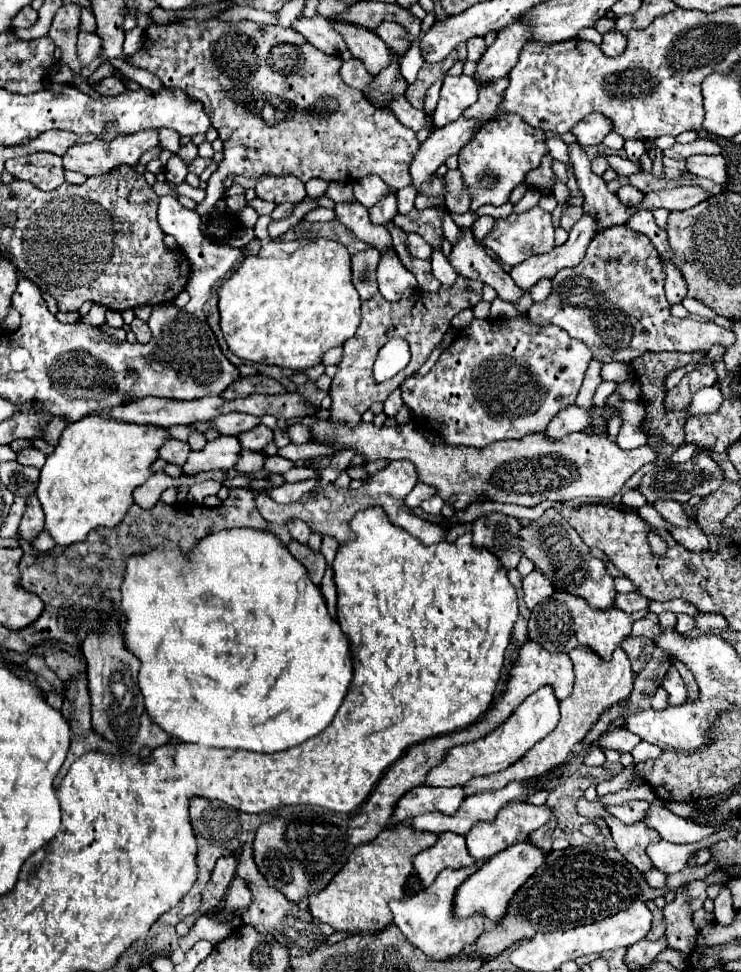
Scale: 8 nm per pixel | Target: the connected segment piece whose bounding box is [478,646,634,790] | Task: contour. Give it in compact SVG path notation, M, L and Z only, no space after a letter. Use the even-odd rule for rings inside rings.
M578 646L576 650L572 650L570 658L574 662L576 680L574 680L572 694L560 702L562 718L560 718L558 726L552 730L552 734L548 734L546 738L536 742L536 746L532 746L532 750L528 754L524 754L524 758L520 758L520 762L514 762L512 766L508 766L508 770L502 770L502 772L478 778L478 790L488 790L488 786L504 788L508 782L514 782L514 780L542 778L550 770L554 770L560 764L568 762L568 756L572 754L574 746L586 736L586 732L598 720L598 716L606 708L610 708L612 704L622 702L622 700L626 700L630 696L632 684L634 684L634 672L632 672L630 660L624 654L622 646L618 646L614 650L612 660L608 660L608 662L604 662L600 656L592 654L592 650L588 650L586 646Z

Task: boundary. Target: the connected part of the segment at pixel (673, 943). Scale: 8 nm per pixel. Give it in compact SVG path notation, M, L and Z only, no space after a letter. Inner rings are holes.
M686 886L678 888L678 896L672 904L666 904L662 910L664 924L666 924L666 936L668 936L668 948L680 950L684 954L690 954L696 946L696 934L698 930L692 924L688 902L686 902Z

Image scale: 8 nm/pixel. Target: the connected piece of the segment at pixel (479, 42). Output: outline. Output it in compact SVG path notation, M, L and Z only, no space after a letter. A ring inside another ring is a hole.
M472 38L472 40L468 40L468 60L478 62L484 56L484 50L486 50L484 38Z

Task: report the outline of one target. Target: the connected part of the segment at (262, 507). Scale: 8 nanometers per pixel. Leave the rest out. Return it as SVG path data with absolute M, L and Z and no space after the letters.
M394 460L390 462L384 470L370 474L368 480L362 482L362 486L358 490L352 488L338 488L334 482L330 482L326 488L320 488L318 492L314 492L306 502L292 502L292 504L278 504L274 502L266 492L258 492L256 496L256 508L260 510L260 514L274 524L286 524L288 518L300 518L304 520L312 530L318 530L322 536L330 534L334 536L338 542L348 542L352 540L352 532L348 530L348 522L352 518L352 514L356 514L358 510L364 510L368 506L382 506L384 512L388 514L390 522L404 528L406 532L414 534L416 538L420 538L424 544L436 544L444 538L444 528L438 524L432 524L420 516L416 516L406 504L404 498L408 496L408 492L414 488L418 480L416 468L412 462L408 460Z

